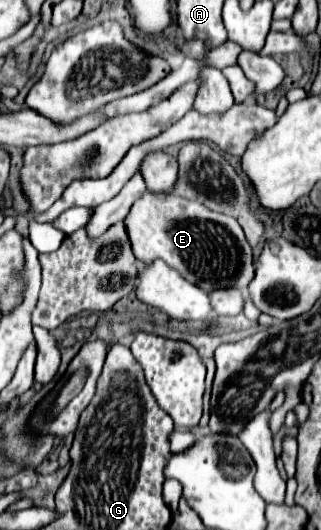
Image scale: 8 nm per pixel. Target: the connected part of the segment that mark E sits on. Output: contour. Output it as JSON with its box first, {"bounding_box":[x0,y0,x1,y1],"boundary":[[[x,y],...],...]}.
{"bounding_box":[126,191,254,293],"boundary":[[[146,191],[144,197],[132,205],[126,217],[126,229],[130,231],[132,249],[138,261],[150,265],[156,259],[162,259],[202,291],[210,293],[212,289],[228,287],[246,289],[254,277],[252,247],[240,223],[198,201],[188,201],[180,195],[158,197],[156,193]]]}

